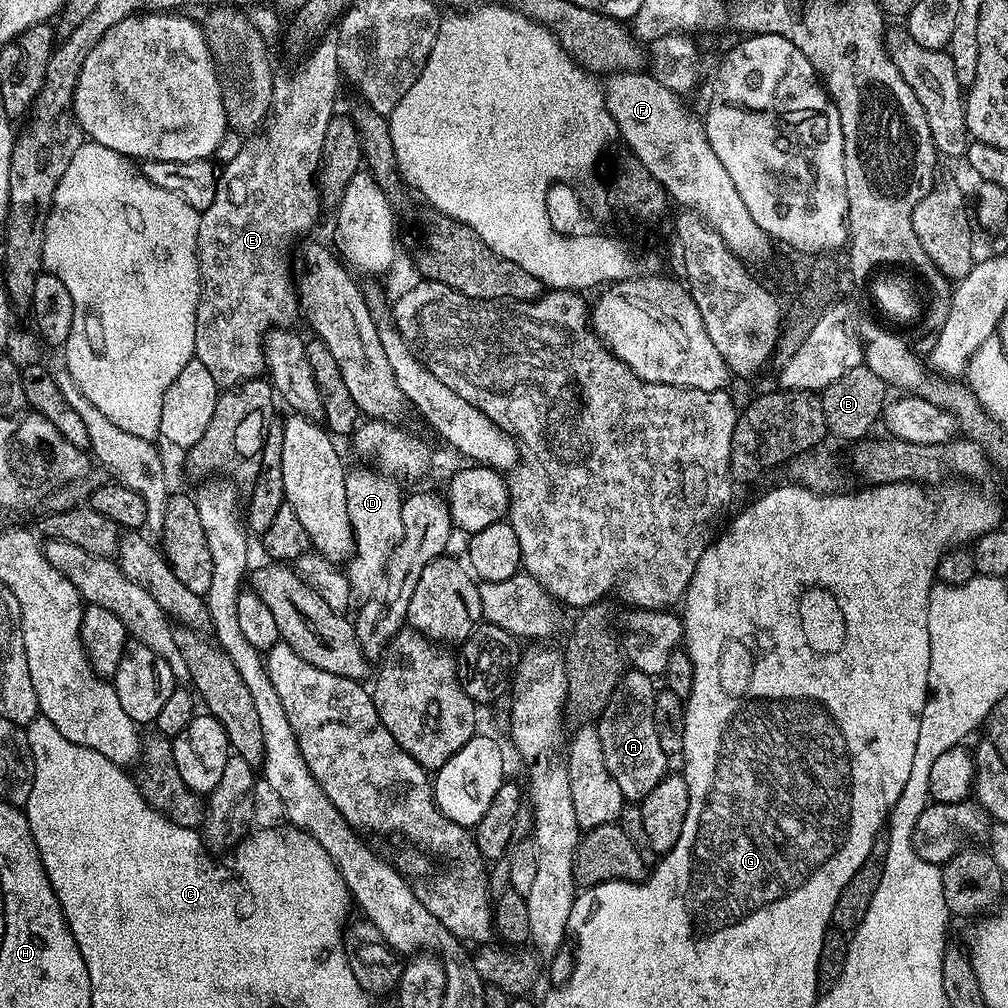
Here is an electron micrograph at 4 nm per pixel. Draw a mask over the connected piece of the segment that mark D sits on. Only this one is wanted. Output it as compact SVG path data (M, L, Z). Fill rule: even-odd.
M372 470L376 472L352 472L349 471L346 475L346 510L350 514L350 526L352 527L352 533L354 534L354 550L352 551L352 559L347 561L346 564L346 575L348 577L349 582L352 584L353 593L357 597L364 596L363 598L368 598L373 595L383 585L384 583L384 572L388 568L388 559L392 556L392 551L396 549L398 546L398 542L402 538L402 530L404 527L402 526L402 506L404 505L402 499L402 491L400 492L400 488L395 479L393 477L385 474L380 470Z

